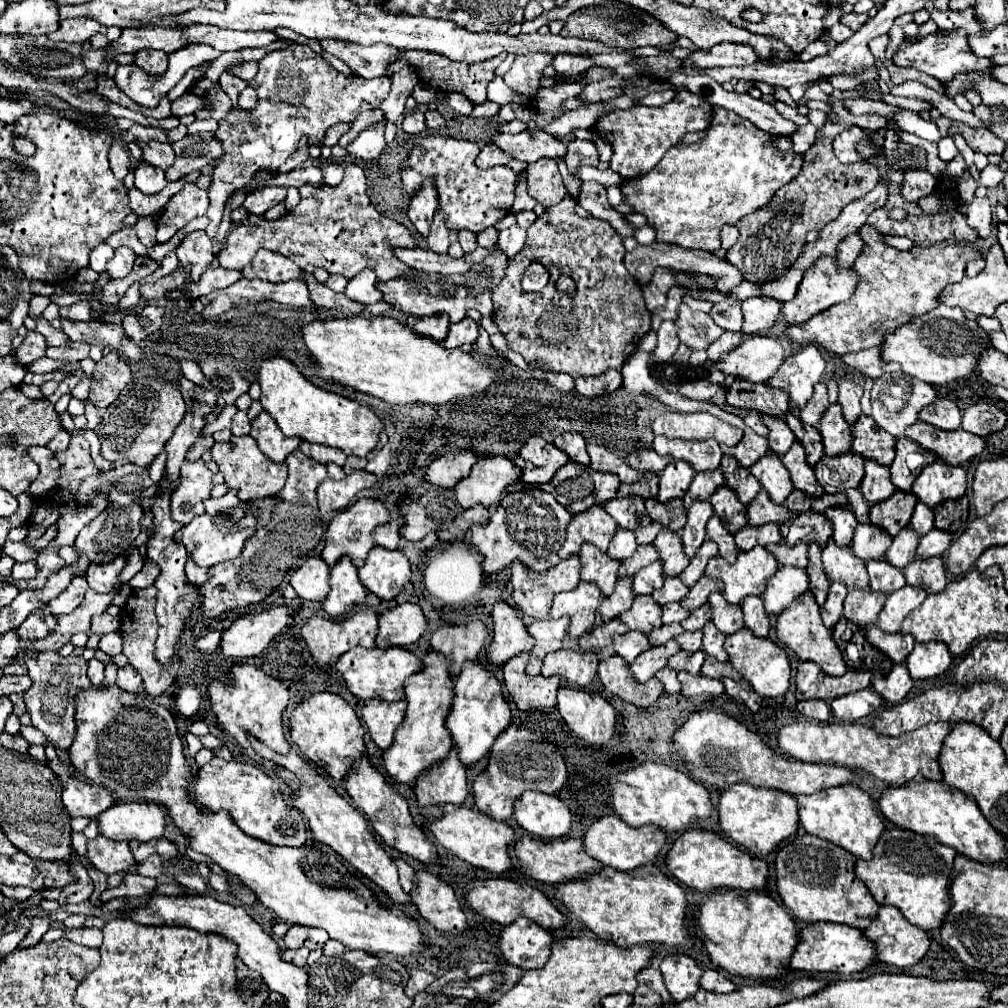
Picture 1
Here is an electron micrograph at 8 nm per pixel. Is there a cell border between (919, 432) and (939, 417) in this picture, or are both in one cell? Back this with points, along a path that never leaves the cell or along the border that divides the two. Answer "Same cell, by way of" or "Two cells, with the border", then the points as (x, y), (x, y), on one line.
Two cells, with the border (919, 419), (942, 431), (954, 432), (961, 429)

